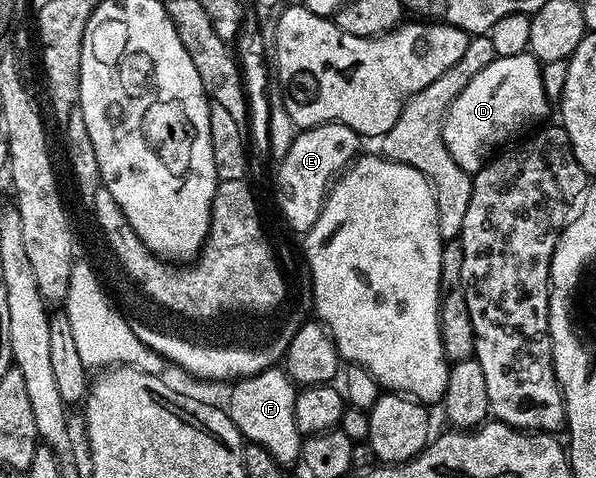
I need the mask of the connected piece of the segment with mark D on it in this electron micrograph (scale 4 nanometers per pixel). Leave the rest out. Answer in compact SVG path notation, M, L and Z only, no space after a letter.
M530 52L496 57L454 99L443 121L442 136L453 160L466 172L479 172L491 150L543 119L551 101L545 94L542 65Z

